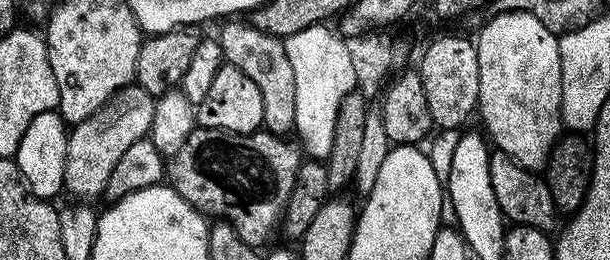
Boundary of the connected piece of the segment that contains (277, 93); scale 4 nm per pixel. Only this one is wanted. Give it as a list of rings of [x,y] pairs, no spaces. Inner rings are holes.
[[[230,19],[223,25],[226,26],[219,31],[218,41],[226,56],[223,57],[225,64],[240,67],[240,71],[260,87],[260,96],[264,98],[263,126],[271,133],[289,134],[296,119],[296,75],[292,63],[288,63],[285,40],[260,31],[246,19]]]

